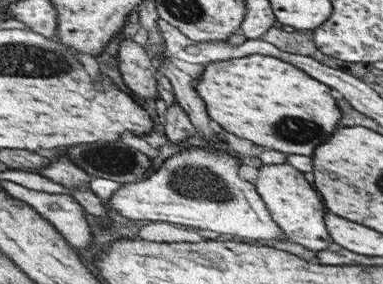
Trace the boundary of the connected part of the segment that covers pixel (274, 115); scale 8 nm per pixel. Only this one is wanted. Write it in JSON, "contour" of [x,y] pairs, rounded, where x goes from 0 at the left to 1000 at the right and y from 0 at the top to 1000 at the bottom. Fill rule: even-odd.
{"contour":[[[687,194],[540,229],[514,327],[535,356],[551,419],[587,461],[734,539],[812,553],[817,525],[859,489],[893,412],[854,299],[744,215]]]}

